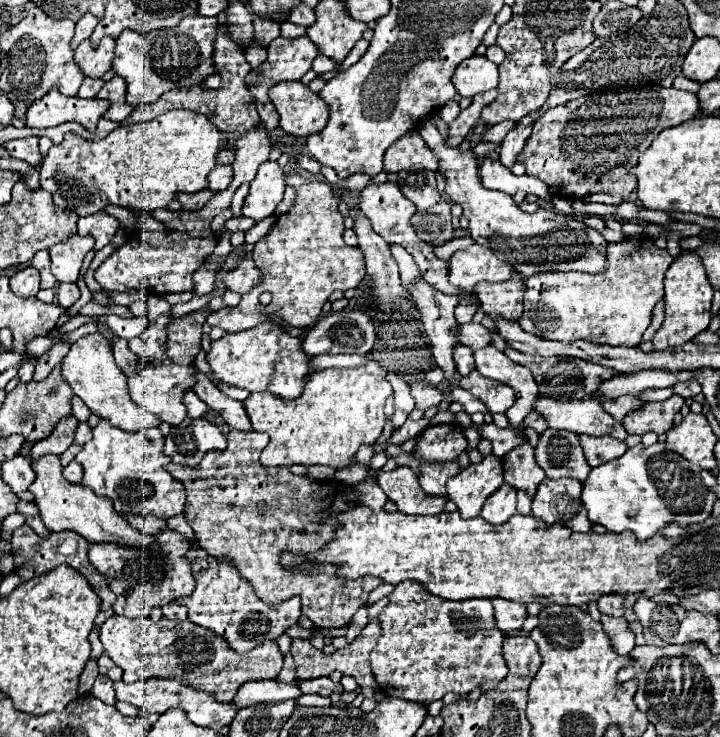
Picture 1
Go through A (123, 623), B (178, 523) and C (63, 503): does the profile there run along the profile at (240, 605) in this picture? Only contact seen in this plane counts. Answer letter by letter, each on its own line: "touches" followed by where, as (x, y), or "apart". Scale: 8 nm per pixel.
A: touches (225, 640)
B: apart
C: apart

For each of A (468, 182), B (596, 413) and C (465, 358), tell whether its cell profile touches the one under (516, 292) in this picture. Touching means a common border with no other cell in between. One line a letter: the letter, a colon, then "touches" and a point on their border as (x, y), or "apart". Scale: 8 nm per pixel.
A: touches (520, 274)
B: apart
C: apart

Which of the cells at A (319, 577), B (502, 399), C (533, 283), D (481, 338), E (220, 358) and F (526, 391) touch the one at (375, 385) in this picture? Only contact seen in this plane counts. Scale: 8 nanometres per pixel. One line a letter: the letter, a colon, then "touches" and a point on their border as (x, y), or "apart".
A: touches (263, 448)
B: apart
C: apart
D: apart
E: touches (282, 396)
F: apart

